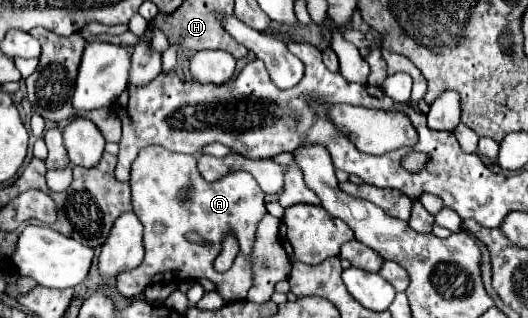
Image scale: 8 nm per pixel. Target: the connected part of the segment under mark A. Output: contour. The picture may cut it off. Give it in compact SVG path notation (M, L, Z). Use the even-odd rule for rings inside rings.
M147 146L139 152L131 166L131 196L133 212L145 226L143 262L117 276L115 288L123 296L137 296L149 284L155 282L181 282L207 278L217 286L217 294L223 302L245 300L251 288L251 266L249 252L255 242L255 230L259 218L265 214L265 194L255 184L255 178L247 172L229 172L217 182L207 182L197 170L195 156L177 154L165 150L163 146ZM181 188L191 188L191 204L181 204L177 192ZM195 232L203 238L203 244L187 240L187 234ZM225 232L233 232L239 240L239 254L227 272L217 272L213 260L221 250L221 238Z

